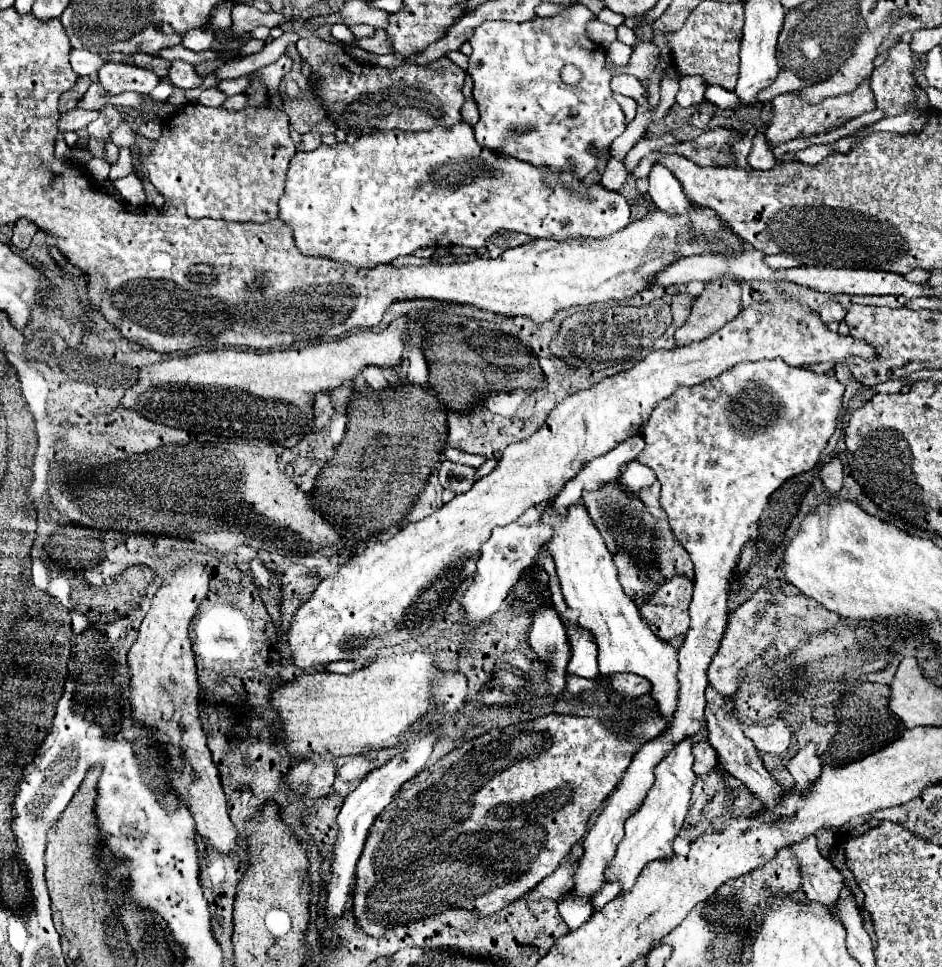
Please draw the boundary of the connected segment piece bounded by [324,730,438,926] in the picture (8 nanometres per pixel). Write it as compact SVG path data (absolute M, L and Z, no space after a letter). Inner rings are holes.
M412 730L404 752L396 754L394 758L390 758L386 764L374 768L372 772L368 772L368 776L358 784L358 788L354 792L350 792L346 796L346 802L338 814L338 836L334 842L334 852L332 852L332 864L330 864L330 880L326 884L326 904L324 904L324 916L328 920L328 924L336 924L338 918L344 916L346 906L350 902L350 890L354 884L354 868L358 862L358 856L362 852L362 844L366 842L368 830L374 822L374 818L390 804L394 792L398 792L400 784L408 782L410 778L414 778L418 772L422 772L426 768L428 756L432 754L432 748L436 744L438 732L422 732L422 730Z

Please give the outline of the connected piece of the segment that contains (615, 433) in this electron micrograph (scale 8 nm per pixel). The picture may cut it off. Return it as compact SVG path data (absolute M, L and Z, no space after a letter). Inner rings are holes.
M776 300L744 308L734 320L730 320L716 334L698 344L672 350L654 350L634 368L608 376L598 384L592 384L590 388L568 396L548 414L542 428L538 428L528 440L510 444L498 460L498 466L488 476L476 480L476 484L466 494L454 496L450 502L446 502L424 520L400 528L396 536L370 542L362 552L352 556L336 576L324 578L314 590L312 598L294 612L294 618L290 622L286 640L294 666L306 670L312 666L320 668L336 660L366 660L386 644L402 644L406 642L406 638L422 636L434 622L434 616L444 614L450 598L454 596L454 590L474 574L476 560L480 556L480 544L490 538L496 524L506 526L522 516L524 510L558 496L564 484L572 480L578 470L584 468L584 464L606 454L622 440L642 434L642 428L650 418L654 406L662 398L670 396L676 386L702 384L704 380L714 378L740 362L782 358L790 366L808 366L816 362L844 364L850 356L874 358L874 350L866 342L854 340L850 336L842 338L838 332L830 332L818 314L810 312L808 308L798 308L794 300Z

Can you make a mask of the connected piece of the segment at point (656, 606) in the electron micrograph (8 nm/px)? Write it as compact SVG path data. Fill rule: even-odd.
M674 576L664 582L656 594L640 608L650 628L658 638L670 640L684 634L690 626L688 604L692 596L692 580L686 576Z

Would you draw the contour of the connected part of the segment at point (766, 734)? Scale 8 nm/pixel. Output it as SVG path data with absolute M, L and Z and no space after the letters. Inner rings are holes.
M778 718L768 726L758 726L758 724L746 726L744 734L754 742L754 746L760 752L772 752L772 754L782 754L784 750L788 750L794 738L792 728L782 718Z

